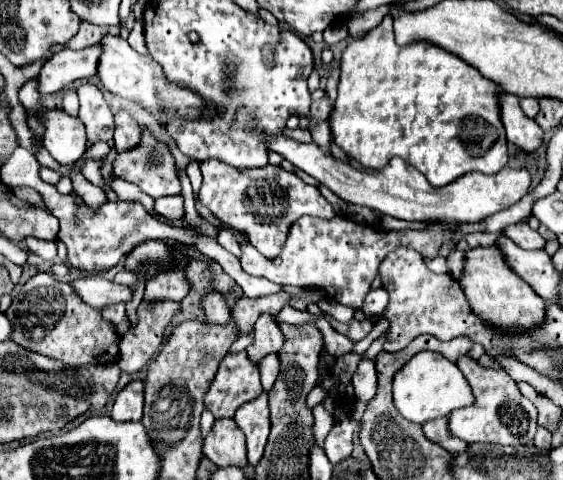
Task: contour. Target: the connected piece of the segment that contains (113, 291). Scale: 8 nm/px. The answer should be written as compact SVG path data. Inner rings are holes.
M89 275L69 282L75 294L96 310L117 302L131 300L131 288L119 286L105 279L102 275Z

